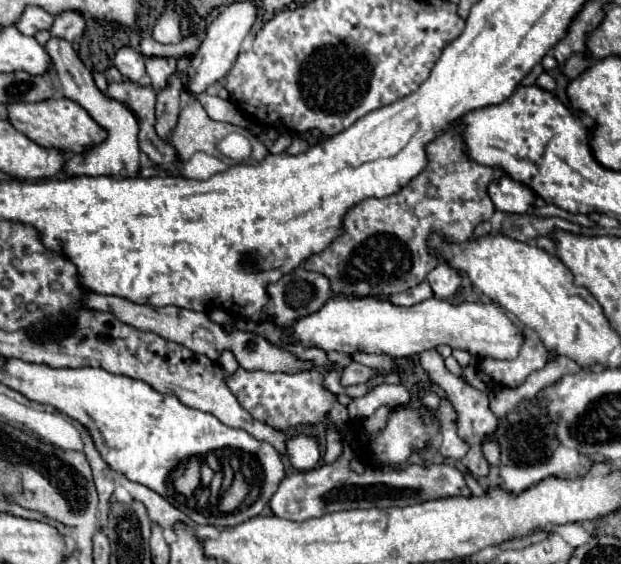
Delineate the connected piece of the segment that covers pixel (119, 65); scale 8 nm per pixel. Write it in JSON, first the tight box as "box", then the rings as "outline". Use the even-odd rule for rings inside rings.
{"box":[114,47,146,81],"outline":[[[120,47],[114,55],[114,67],[126,75],[132,81],[144,81],[146,69],[144,69],[144,55],[132,47]]]}

